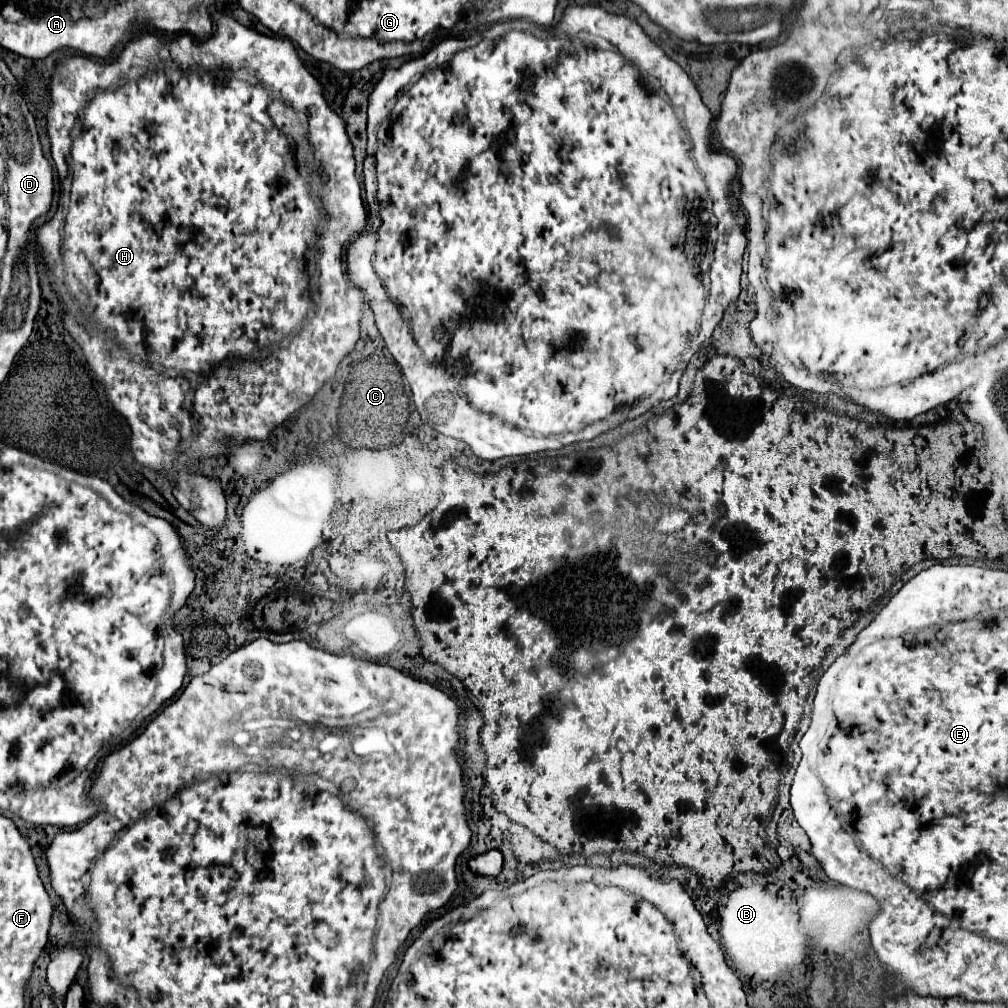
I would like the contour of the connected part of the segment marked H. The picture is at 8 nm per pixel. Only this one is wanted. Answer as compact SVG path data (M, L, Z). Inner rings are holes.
M224 13L215 14L214 17L216 20L216 28L206 39L199 41L188 33L179 33L176 36L179 37L179 35L185 35L185 39L189 37L187 47L181 49L181 53L185 53L185 55L181 55L181 59L191 59L191 61L193 61L187 69L181 69L177 63L174 64L173 61L175 61L175 57L173 57L173 60L171 59L169 49L167 49L166 45L168 42L164 36L157 35L156 33L149 34L149 32L146 33L146 31L140 31L141 35L139 35L137 39L132 39L127 42L124 45L126 47L123 47L113 61L110 61L109 63L81 55L65 57L65 59L55 67L55 73L53 73L53 77L51 77L51 107L49 107L49 115L47 115L47 135L49 135L49 141L51 141L51 157L53 157L53 161L55 161L55 167L57 167L59 177L67 177L67 161L72 161L71 171L73 179L71 185L71 203L69 203L69 211L67 211L65 227L63 227L63 231L65 231L65 235L63 235L63 265L65 265L65 280L63 280L63 282L65 283L60 281L62 279L54 279L55 281L51 281L51 287L56 288L53 289L53 291L55 291L59 296L62 296L60 297L61 304L67 304L63 306L63 311L70 312L64 313L63 326L67 331L69 331L70 335L74 338L77 344L79 344L83 352L85 352L86 361L94 375L94 380L105 387L105 393L107 393L109 403L111 403L111 405L113 405L113 407L115 407L115 409L117 409L117 411L127 419L127 423L129 423L129 427L131 427L131 451L133 451L135 461L137 461L139 465L143 465L143 467L151 467L151 469L155 469L157 473L161 473L161 475L165 475L165 477L173 480L173 495L175 495L175 499L177 499L177 501L181 503L181 507L185 507L185 509L187 509L187 511L189 511L189 513L191 513L191 515L193 515L193 517L195 517L195 519L197 519L205 529L219 529L219 527L225 525L225 521L227 521L227 515L225 515L225 495L223 495L223 489L221 489L219 481L215 481L215 479L211 479L211 477L205 477L205 475L198 473L195 467L201 463L201 459L209 459L209 457L225 455L225 453L227 453L227 441L233 441L233 443L245 443L245 441L251 441L251 439L253 439L253 441L265 441L265 439L271 435L271 431L273 431L275 427L279 427L283 421L289 419L289 415L293 415L297 409L301 409L305 403L309 403L311 397L313 397L313 395L315 395L315 393L325 385L325 381L329 381L329 379L337 373L337 367L339 367L339 363L343 361L343 357L347 357L347 355L355 349L355 343L359 341L359 323L361 323L361 315L363 315L363 309L365 309L365 305L367 305L367 303L363 301L363 293L361 293L361 291L359 291L359 289L349 281L349 277L347 277L347 273L345 273L345 269L343 269L343 263L341 263L341 251L343 251L343 245L345 245L347 241L351 241L353 237L357 237L361 231L365 231L365 225L367 225L367 213L365 213L365 207L363 207L363 201L361 201L361 185L359 185L359 179L357 179L357 175L355 175L353 145L351 145L351 141L349 141L349 137L347 137L345 121L343 121L343 119L341 119L341 117L339 117L339 115L337 115L337 113L327 105L327 101L325 101L325 97L323 97L323 91L313 91L313 87L319 87L319 85L315 83L315 79L311 77L311 73L305 69L305 65L303 65L303 61L299 59L299 55L297 55L297 51L295 51L295 47L293 47L291 41L287 41L287 39L275 39L275 37L261 37L259 33L251 33L253 29L249 29L249 27L245 27L245 25L241 25L241 23L237 23L233 17ZM239 69L253 71L253 73L257 75L257 79L259 79L259 81L261 81L261 83L263 83L263 85L265 85L273 95L277 95L279 99L283 99L285 103L289 103L297 113L295 113L289 105L283 105L283 101L279 101L277 97L271 97L271 93L267 93L267 89L263 89L259 83L253 85L253 83L249 83L249 81L243 81L243 79L233 77L233 71L239 71ZM311 147L313 147L313 159L315 159L315 163L321 165L321 169L323 169L323 173L325 173L325 183L323 183L323 187L321 187L321 191L319 191L321 202L316 194L316 184L321 182L321 177L319 177L321 175L319 174L314 162L311 160ZM219 369L221 369L221 385L209 385L209 379L207 379L205 385L199 385L199 383L193 383L193 381L187 379L189 373L195 373L195 375L199 375L199 377L201 377L201 375L207 375L207 377L209 377L209 375L215 375L215 371L219 371Z

